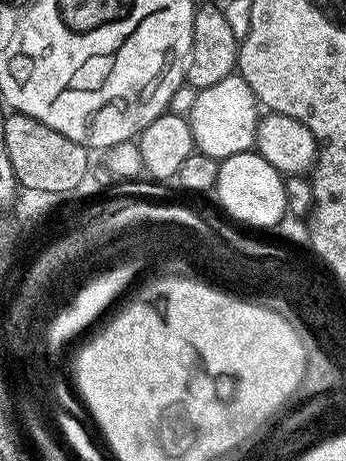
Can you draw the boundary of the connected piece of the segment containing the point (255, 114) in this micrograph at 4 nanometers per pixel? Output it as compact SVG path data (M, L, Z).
M238 74L222 78L208 89L199 90L193 108L186 115L188 125L192 128L195 151L219 161L249 151L255 145L256 127L260 125L261 115L256 96Z

